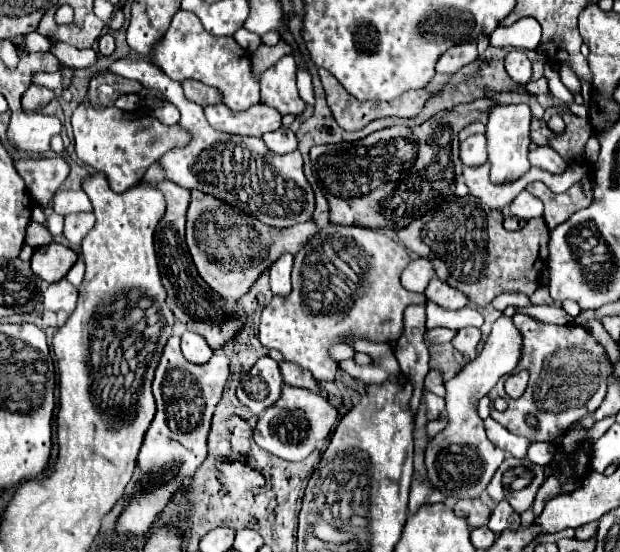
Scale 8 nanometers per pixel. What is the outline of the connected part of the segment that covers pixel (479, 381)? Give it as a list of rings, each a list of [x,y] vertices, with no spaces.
[[[501,316],[491,330],[491,336],[487,338],[481,354],[477,354],[475,360],[471,360],[455,378],[445,382],[447,396],[447,426],[429,440],[425,448],[425,468],[427,478],[445,496],[455,498],[479,498],[479,494],[487,488],[491,482],[495,470],[503,462],[505,454],[499,450],[487,436],[483,428],[483,420],[477,414],[479,400],[489,394],[489,390],[497,384],[497,380],[503,374],[511,374],[519,362],[521,356],[521,334],[513,326],[511,318]]]

